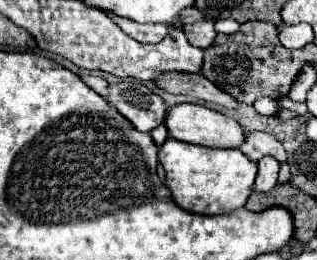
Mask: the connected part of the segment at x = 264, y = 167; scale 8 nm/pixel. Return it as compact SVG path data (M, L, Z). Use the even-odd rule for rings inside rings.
M264 157L258 161L258 177L254 183L254 191L256 193L268 193L270 189L274 189L276 181L278 181L278 161L272 157Z

